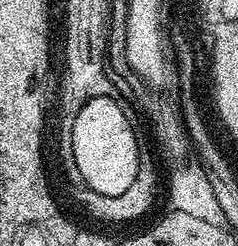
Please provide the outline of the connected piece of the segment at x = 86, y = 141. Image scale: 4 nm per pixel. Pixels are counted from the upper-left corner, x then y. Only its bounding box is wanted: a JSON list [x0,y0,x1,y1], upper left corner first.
[69,97,141,195]

